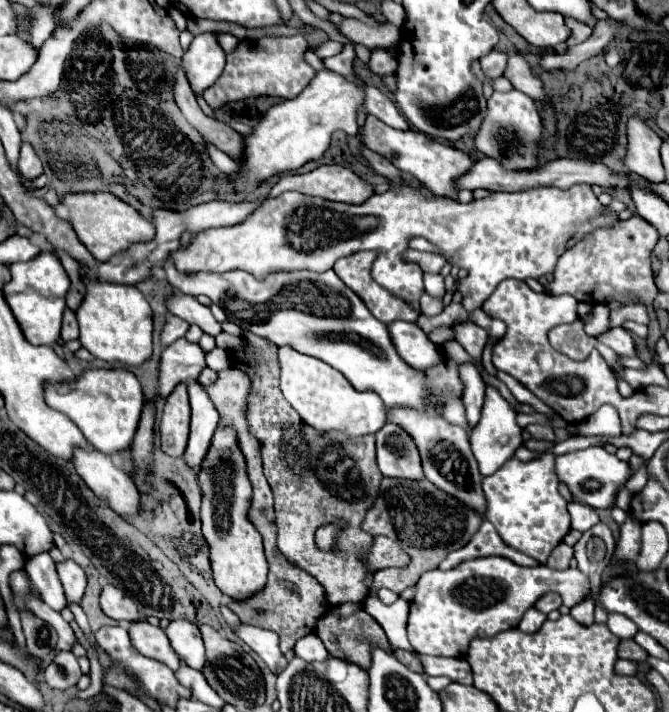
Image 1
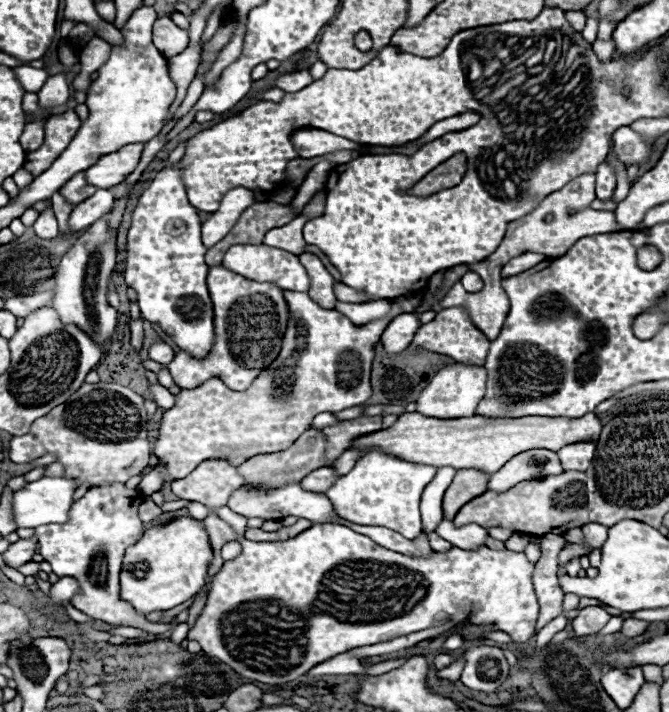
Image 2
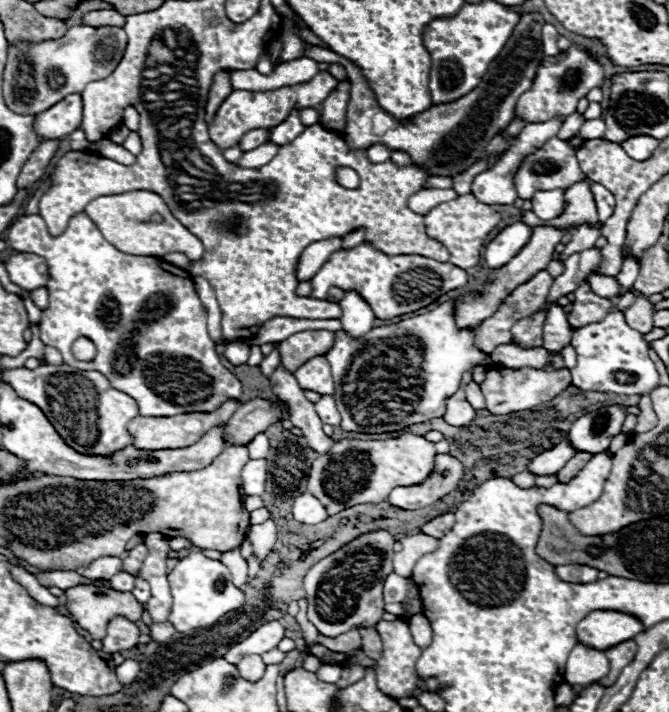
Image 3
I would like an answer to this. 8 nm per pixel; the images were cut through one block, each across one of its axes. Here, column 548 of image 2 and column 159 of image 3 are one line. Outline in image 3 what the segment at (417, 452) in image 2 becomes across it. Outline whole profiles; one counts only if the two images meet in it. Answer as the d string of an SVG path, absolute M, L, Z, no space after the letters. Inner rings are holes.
M228 400L226 404L222 404L220 408L216 408L214 412L188 412L186 416L168 416L168 418L150 418L150 416L138 416L138 420L130 422L128 432L132 434L134 442L132 446L138 450L166 450L166 448L186 448L196 444L210 428L224 424L230 420L230 416L236 412L236 408L240 406L240 400Z

